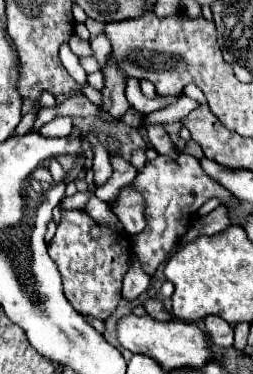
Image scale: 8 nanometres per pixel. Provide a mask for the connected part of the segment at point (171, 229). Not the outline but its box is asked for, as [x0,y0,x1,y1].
[129,153,233,277]

